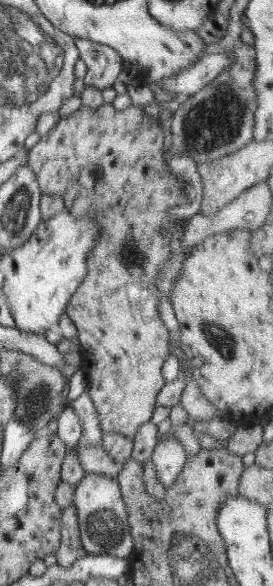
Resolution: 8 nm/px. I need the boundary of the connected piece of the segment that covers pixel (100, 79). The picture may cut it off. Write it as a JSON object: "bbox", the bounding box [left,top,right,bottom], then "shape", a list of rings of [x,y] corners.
{"bbox":[74,38,124,89],"shape":[[[74,38],[75,45],[79,50],[80,59],[87,66],[85,85],[93,85],[104,89],[113,87],[113,82],[124,68],[122,57],[105,44]]]}

